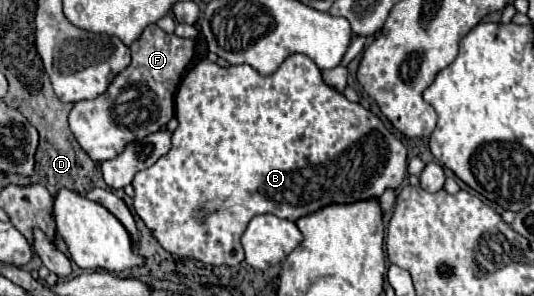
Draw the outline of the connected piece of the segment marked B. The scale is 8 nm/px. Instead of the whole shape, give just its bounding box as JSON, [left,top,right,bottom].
[133,55,407,265]

